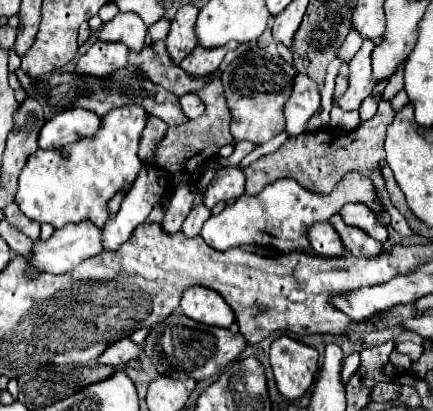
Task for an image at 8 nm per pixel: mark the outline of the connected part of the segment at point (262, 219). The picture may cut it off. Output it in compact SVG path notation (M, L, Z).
M349 172L349 176L341 178L341 184L327 194L313 194L305 188L301 188L295 180L283 178L273 184L269 184L261 194L257 196L241 196L235 204L225 206L221 214L211 214L201 230L201 238L205 244L209 244L215 250L229 250L233 246L245 246L245 244L257 244L257 246L273 246L281 252L293 252L297 248L309 248L307 240L307 228L315 222L329 220L343 204L347 202L359 202L363 200L363 192L369 192L369 208L377 214L377 220L387 228L387 218L383 212L383 206L375 200L375 190L371 186L371 180L367 176L361 176L359 172Z

